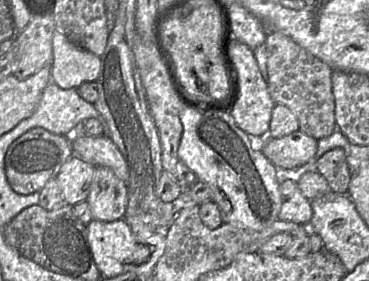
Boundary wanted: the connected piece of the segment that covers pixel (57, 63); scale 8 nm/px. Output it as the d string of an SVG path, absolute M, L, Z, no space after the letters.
M55 29L53 38L51 82L62 89L77 89L85 82L95 82L101 72L101 58L72 42L60 30Z

